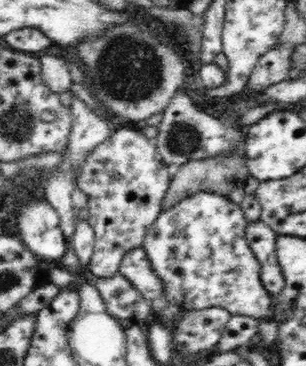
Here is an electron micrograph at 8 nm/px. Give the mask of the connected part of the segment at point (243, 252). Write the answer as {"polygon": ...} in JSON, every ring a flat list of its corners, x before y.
{"polygon":[[198,191,161,211,147,229,142,248,155,274,166,282,166,298,178,300,190,310,213,305,226,307,231,315,247,315,254,319,270,319,273,315,270,293,260,282,260,262,247,241,248,222,239,204,218,192]]}

